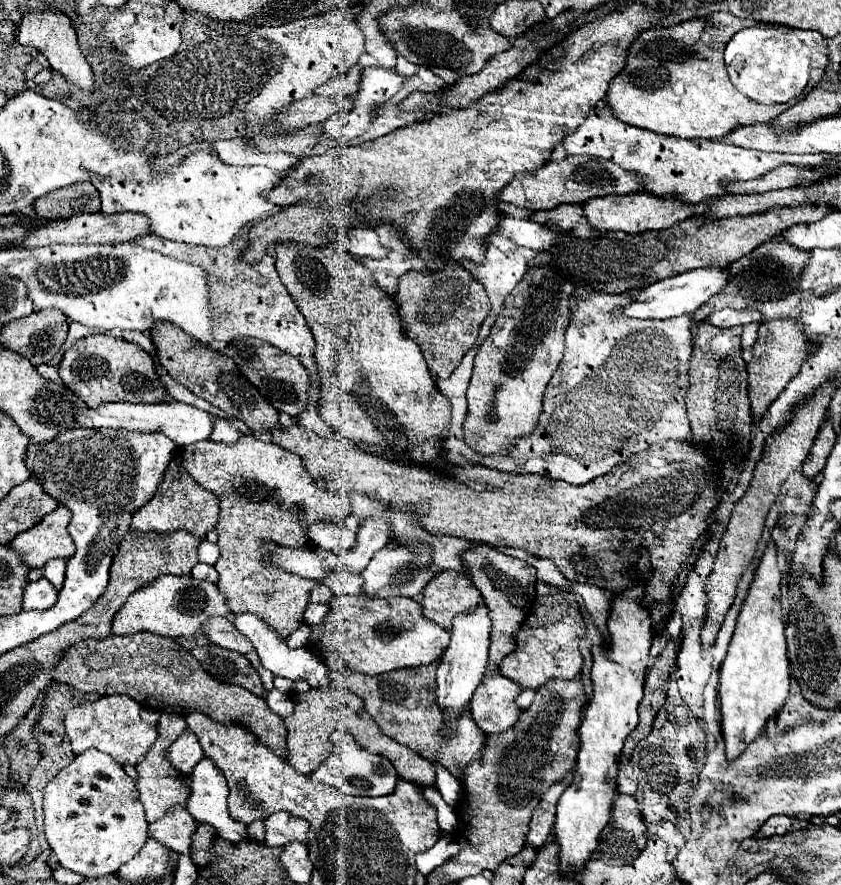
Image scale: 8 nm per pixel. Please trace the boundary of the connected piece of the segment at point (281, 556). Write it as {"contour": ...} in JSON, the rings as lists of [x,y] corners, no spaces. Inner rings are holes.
{"contour":[[[311,547],[311,549],[273,549],[273,565],[309,579],[323,579],[331,569],[339,567],[339,557],[333,551]]]}

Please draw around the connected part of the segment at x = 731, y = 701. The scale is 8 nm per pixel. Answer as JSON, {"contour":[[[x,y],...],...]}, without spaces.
{"contour":[[[773,539],[755,569],[747,597],[737,617],[737,627],[729,643],[729,651],[719,671],[719,709],[721,731],[725,739],[727,759],[737,759],[753,739],[757,739],[767,723],[779,715],[789,695],[789,659],[785,643],[785,627],[781,623],[781,573],[777,567],[777,551]]]}

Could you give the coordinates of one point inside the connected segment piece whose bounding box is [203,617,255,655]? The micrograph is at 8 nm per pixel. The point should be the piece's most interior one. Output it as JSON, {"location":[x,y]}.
{"location":[220,630]}

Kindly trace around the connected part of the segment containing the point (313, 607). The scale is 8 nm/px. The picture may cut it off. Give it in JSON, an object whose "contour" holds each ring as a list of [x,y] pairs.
{"contour":[[[307,603],[305,613],[303,613],[303,621],[307,625],[319,625],[319,623],[323,623],[327,611],[329,611],[329,605],[323,605],[323,603]]]}

